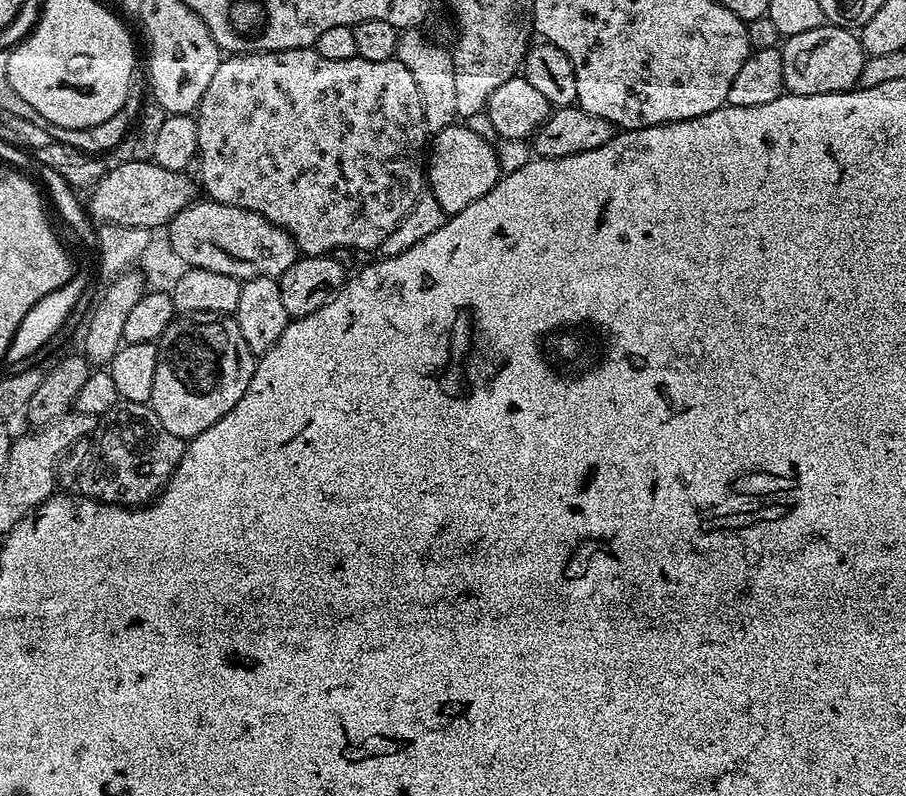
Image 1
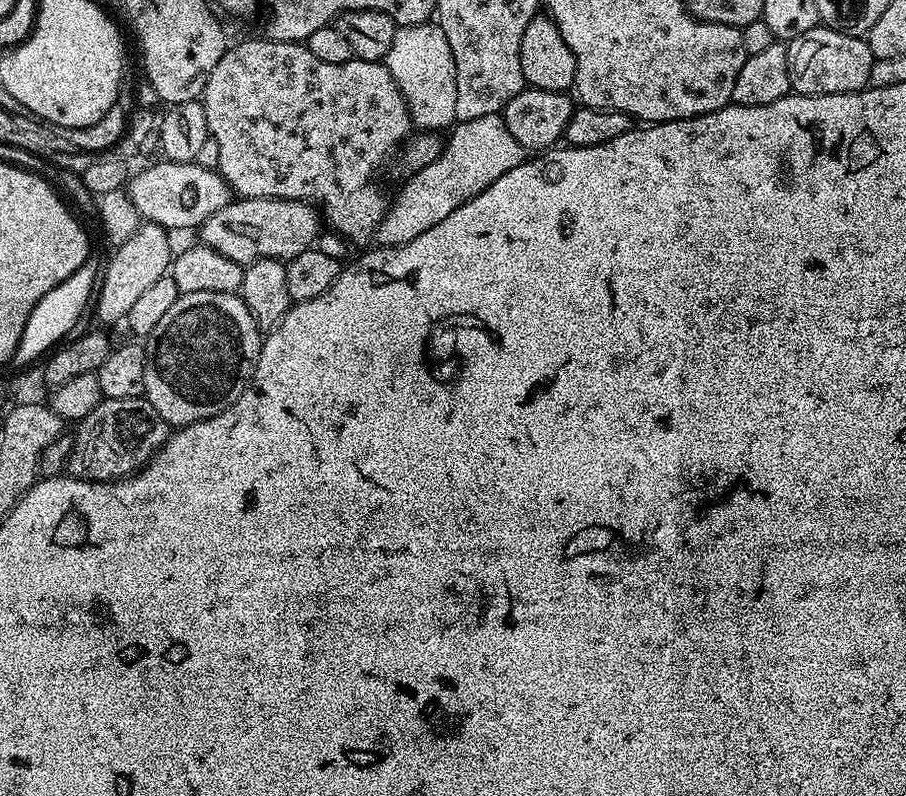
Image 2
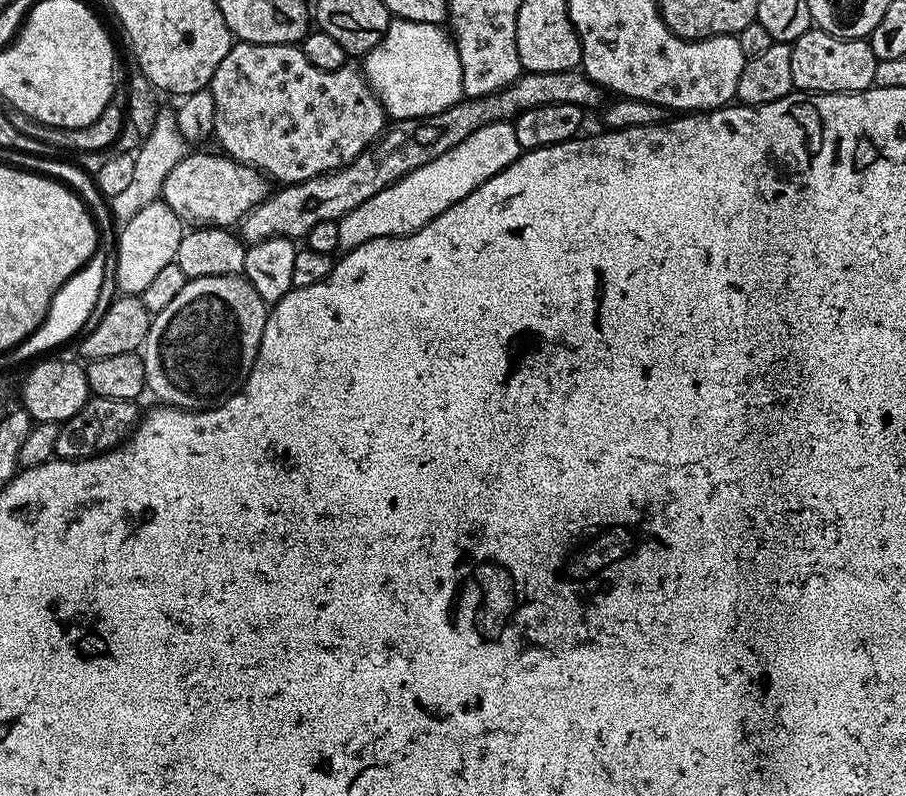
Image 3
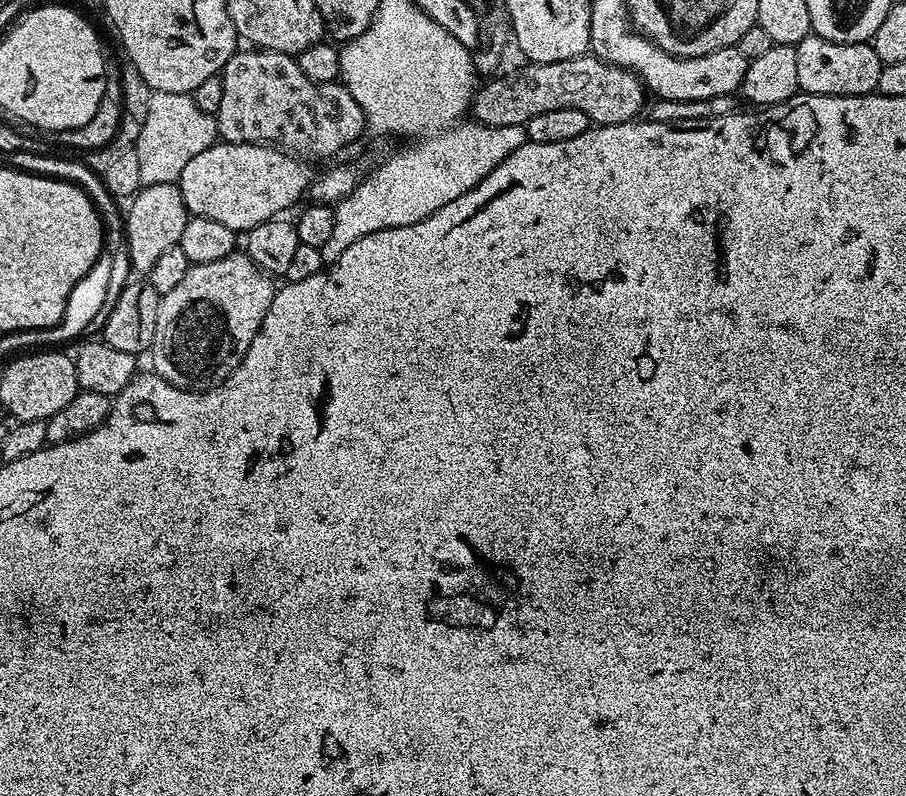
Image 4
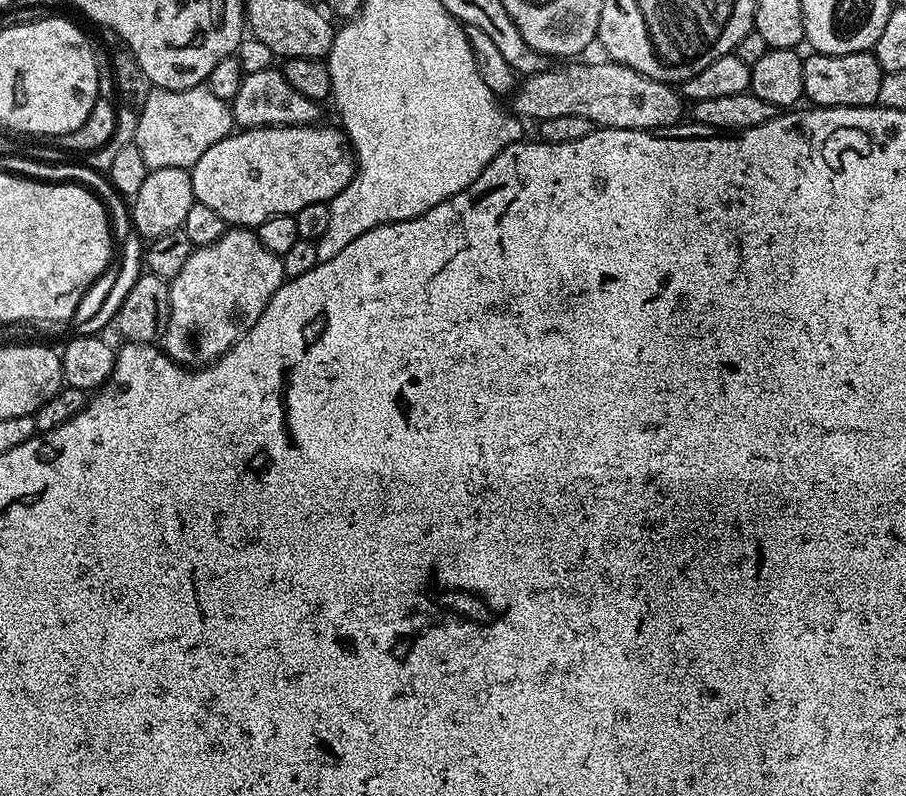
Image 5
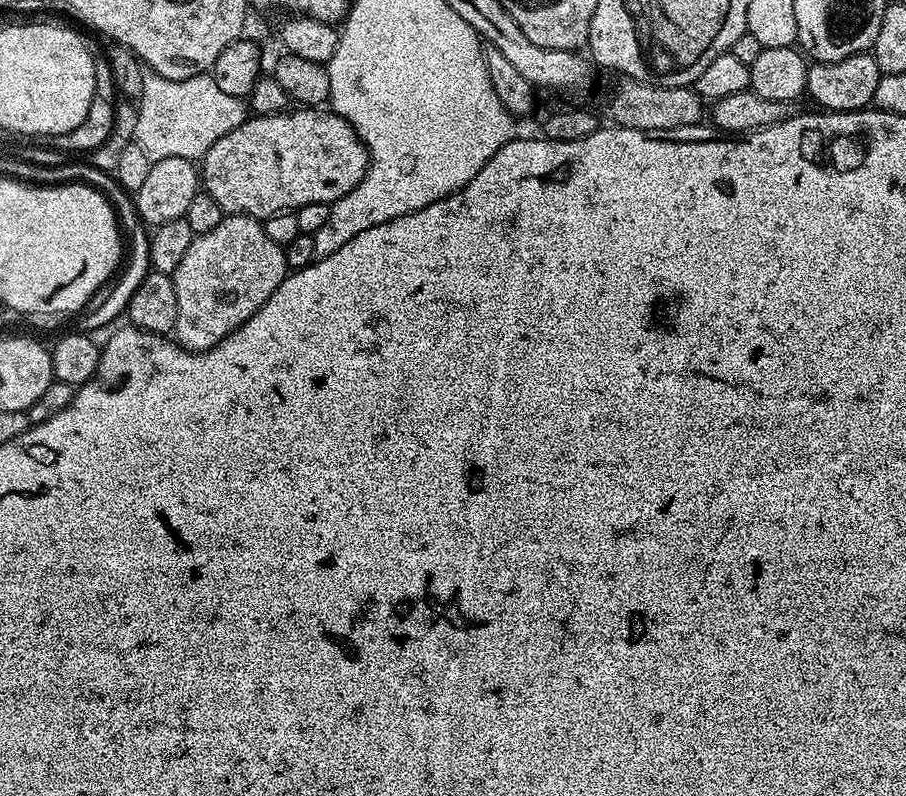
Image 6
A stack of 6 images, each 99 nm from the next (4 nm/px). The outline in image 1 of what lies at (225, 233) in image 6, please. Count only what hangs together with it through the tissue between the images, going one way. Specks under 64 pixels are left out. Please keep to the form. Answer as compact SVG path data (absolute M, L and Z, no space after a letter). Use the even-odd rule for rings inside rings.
M193 312L191 314L180 314L173 319L172 324L159 338L158 366L154 366L154 390L152 391L152 399L150 407L154 410L154 414L158 414L158 422L162 422L162 426L166 426L166 430L170 430L170 434L174 434L178 439L185 442L193 440L198 434L202 434L202 430L206 430L210 426L214 426L214 422L218 422L218 418L222 418L222 414L226 414L238 402L238 398L242 398L242 394L246 394L246 386L250 386L250 378L256 369L257 353L250 350L250 346L246 346L246 338L242 338L242 330L238 328L238 322L235 318L228 314L219 312Z

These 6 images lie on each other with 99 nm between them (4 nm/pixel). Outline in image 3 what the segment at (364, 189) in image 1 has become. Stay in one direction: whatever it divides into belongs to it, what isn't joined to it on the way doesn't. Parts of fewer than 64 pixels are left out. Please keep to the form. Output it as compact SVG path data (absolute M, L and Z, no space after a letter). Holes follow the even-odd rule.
M233 43L226 58L218 62L210 85L214 98L214 140L233 160L256 168L280 186L301 184L303 180L344 168L380 139L386 128L386 113L380 99L372 92L363 71L352 67L318 70L306 58L303 47L295 44Z

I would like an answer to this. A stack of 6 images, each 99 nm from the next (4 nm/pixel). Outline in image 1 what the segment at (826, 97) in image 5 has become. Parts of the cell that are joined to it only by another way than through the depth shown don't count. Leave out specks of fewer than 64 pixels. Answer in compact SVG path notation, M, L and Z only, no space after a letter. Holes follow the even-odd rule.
M825 22L814 30L805 30L802 34L794 34L783 41L782 74L784 75L785 89L793 96L851 92L859 85L865 59L866 53L860 44L859 35L853 29L840 28L837 24Z

